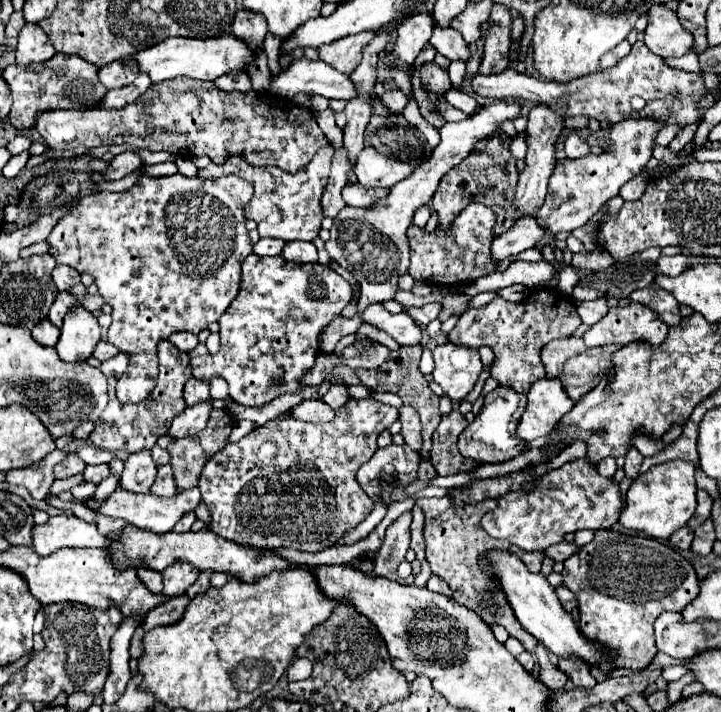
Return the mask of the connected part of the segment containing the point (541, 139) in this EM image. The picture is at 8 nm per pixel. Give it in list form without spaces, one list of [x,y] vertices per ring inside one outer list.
[[[538,104],[530,110],[528,114],[528,128],[526,128],[526,144],[528,144],[528,154],[524,158],[526,168],[520,172],[520,180],[518,180],[518,188],[516,188],[516,216],[524,216],[524,214],[536,214],[536,210],[542,206],[544,196],[546,196],[546,188],[548,188],[548,178],[554,170],[554,142],[558,140],[558,136],[562,134],[562,116],[558,116],[556,112],[552,112],[548,106]]]

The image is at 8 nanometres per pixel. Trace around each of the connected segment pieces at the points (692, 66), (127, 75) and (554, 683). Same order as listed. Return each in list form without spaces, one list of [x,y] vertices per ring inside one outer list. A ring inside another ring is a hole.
[[[695,53],[684,55],[680,58],[667,58],[665,62],[672,67],[686,70],[687,72],[702,72]]]
[[[112,62],[100,68],[98,78],[104,84],[106,90],[114,90],[114,88],[124,88],[126,84],[132,84],[134,78],[138,76],[138,70],[134,68],[134,64],[120,64],[120,62]]]
[[[540,644],[540,646],[534,650],[534,656],[538,658],[538,664],[540,664],[540,676],[538,676],[538,680],[540,680],[544,686],[548,686],[552,692],[562,690],[562,688],[566,686],[566,682],[568,682],[568,676],[566,676],[562,670],[558,670],[554,662],[550,662],[548,650]]]

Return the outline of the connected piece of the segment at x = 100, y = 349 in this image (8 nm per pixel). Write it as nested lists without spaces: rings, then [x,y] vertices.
[[[100,340],[98,344],[96,344],[96,348],[94,348],[94,358],[98,358],[100,362],[104,362],[104,360],[108,360],[108,358],[112,358],[112,356],[116,356],[120,350],[116,348],[116,346],[112,346],[112,344],[108,344],[108,342],[104,342],[104,340]]]

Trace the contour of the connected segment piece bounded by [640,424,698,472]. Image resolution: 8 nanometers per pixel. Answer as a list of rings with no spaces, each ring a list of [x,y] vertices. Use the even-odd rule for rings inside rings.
[[[684,424],[684,432],[680,438],[676,438],[672,444],[664,446],[662,452],[650,456],[650,458],[644,458],[642,462],[642,468],[640,472],[646,472],[650,466],[654,464],[662,464],[662,462],[668,462],[668,460],[676,460],[676,458],[682,458],[682,460],[690,460],[694,464],[698,464],[698,450],[696,450],[696,438],[698,438],[698,426],[694,424]]]

